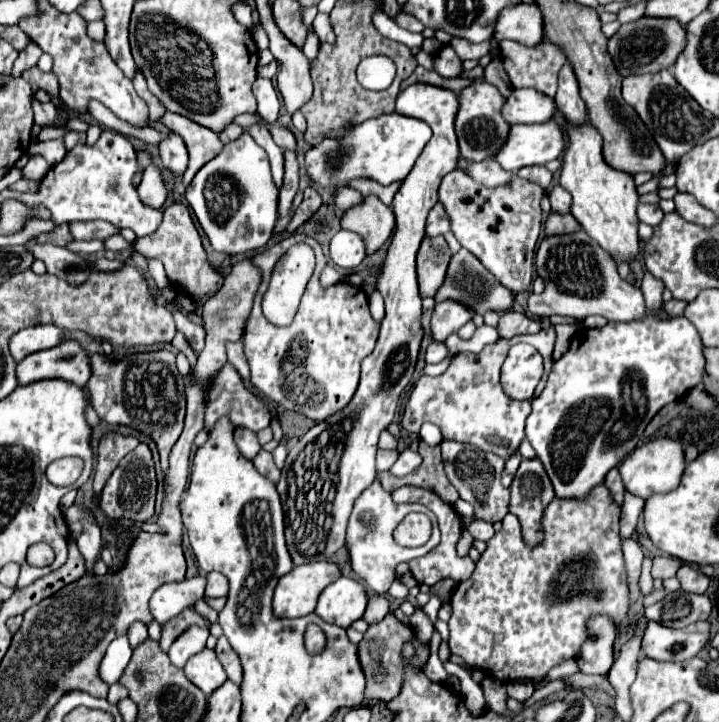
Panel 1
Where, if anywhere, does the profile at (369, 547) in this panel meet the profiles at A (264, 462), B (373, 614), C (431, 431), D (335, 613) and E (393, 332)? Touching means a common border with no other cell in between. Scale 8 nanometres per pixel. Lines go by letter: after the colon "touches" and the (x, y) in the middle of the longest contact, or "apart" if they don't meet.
A: apart
B: touches (378, 593)
C: apart
D: touches (364, 584)
E: touches (352, 510)

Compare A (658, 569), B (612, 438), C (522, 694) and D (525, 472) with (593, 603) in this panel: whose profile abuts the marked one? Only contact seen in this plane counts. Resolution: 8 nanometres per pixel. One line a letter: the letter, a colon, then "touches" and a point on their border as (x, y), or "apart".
A: apart
B: touches (580, 499)
C: touches (519, 681)
D: touches (541, 524)

